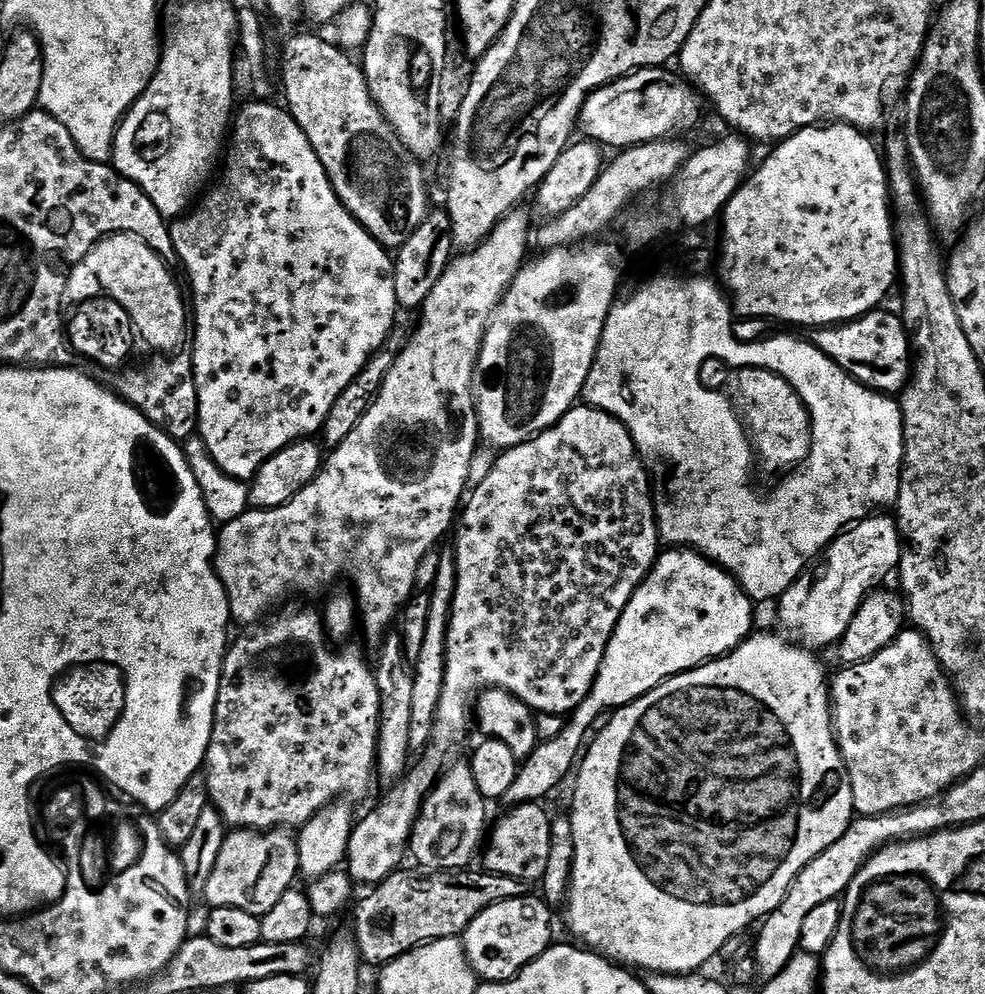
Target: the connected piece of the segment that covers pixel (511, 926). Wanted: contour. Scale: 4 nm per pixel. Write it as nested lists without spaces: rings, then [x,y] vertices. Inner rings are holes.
[[[539,895],[512,896],[509,900],[500,898],[488,908],[482,909],[462,933],[464,952],[468,955],[472,971],[480,978],[504,978],[525,968],[531,960],[541,956],[553,943],[552,914],[554,914],[553,909]]]

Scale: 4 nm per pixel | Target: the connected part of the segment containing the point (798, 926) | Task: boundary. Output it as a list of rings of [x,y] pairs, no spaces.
[[[906,807],[893,813],[881,813],[879,816],[857,817],[849,824],[843,837],[803,868],[785,893],[783,902],[763,921],[764,926],[754,949],[754,955],[757,965],[762,966],[763,973],[765,970],[767,977],[776,976],[777,972],[785,969],[796,955],[801,943],[803,920],[810,910],[821,903],[841,897],[852,884],[857,870],[874,851],[899,838],[917,837],[924,830],[921,828],[926,827],[928,822],[919,812],[919,809]]]

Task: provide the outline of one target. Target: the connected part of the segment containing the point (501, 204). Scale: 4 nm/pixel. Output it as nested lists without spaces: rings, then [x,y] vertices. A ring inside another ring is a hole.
[[[451,149],[452,169],[448,172],[448,205],[446,211],[452,220],[450,239],[457,249],[471,250],[481,243],[492,231],[499,220],[504,219],[517,207],[520,199],[531,193],[528,180],[536,176],[536,172],[520,172],[516,164],[510,164],[506,159],[499,165],[497,172],[479,168],[477,161],[464,160],[460,152]]]

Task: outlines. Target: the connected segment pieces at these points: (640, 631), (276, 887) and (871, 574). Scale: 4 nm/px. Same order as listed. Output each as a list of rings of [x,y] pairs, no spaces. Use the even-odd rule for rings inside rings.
[[[661,551],[657,555],[650,568],[652,573],[633,590],[628,605],[615,617],[612,637],[606,646],[596,681],[592,683],[588,696],[571,713],[570,719],[572,721],[565,726],[564,733],[554,737],[553,740],[546,741],[545,739],[538,743],[532,756],[523,761],[522,767],[517,771],[516,780],[508,791],[507,797],[510,800],[513,799],[514,802],[521,800],[540,802],[545,799],[543,796],[547,792],[554,791],[563,782],[564,775],[568,771],[568,775],[573,771],[578,760],[578,753],[585,743],[584,735],[587,734],[588,727],[604,711],[607,713],[609,710],[622,708],[625,704],[633,704],[652,688],[660,687],[660,684],[668,677],[686,672],[701,662],[726,656],[753,635],[752,607],[754,604],[748,593],[740,587],[736,577],[732,573],[724,571],[721,565],[713,562],[699,551],[684,551],[688,552]]]
[[[278,826],[267,830],[236,828],[225,837],[202,889],[209,907],[236,905],[262,916],[282,893],[289,891],[290,882],[299,873],[298,845],[295,831],[282,829]],[[255,891],[256,900],[249,900]]]
[[[876,514],[865,515],[859,522],[845,528],[828,545],[824,573],[809,586],[808,592],[803,592],[800,586],[793,586],[779,597],[781,622],[801,632],[805,640],[803,643],[813,649],[824,648],[827,644],[839,645],[854,614],[873,589],[872,583],[879,578],[880,567],[883,564],[895,565],[901,555],[902,537],[897,521],[891,515],[872,515]]]

